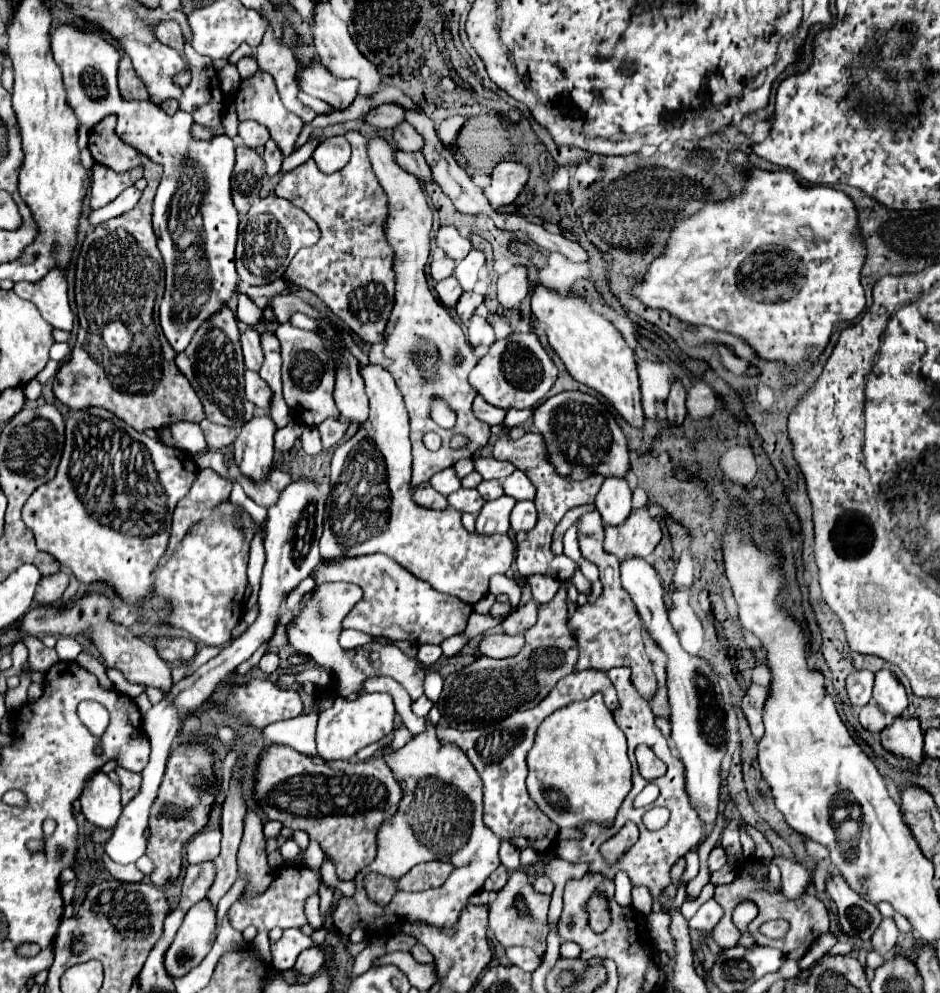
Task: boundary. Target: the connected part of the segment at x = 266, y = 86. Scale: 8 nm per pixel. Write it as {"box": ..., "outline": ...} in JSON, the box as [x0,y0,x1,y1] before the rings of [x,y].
{"box":[238,70,304,156],"outline":[[[258,70],[254,76],[250,76],[252,94],[244,96],[242,110],[244,114],[238,114],[238,120],[254,120],[270,130],[272,140],[280,146],[284,156],[290,156],[294,152],[294,142],[304,126],[304,122],[288,112],[278,96],[278,90],[272,82],[272,76],[268,72]]]}

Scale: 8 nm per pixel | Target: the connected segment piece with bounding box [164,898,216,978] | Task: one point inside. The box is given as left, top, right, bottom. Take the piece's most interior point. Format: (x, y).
(196, 935)

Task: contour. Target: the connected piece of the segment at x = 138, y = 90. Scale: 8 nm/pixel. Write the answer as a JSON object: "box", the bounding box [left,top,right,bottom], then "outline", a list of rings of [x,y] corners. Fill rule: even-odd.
{"box":[118,56,150,100],"outline":[[[122,56],[122,60],[120,60],[118,88],[120,88],[120,96],[124,96],[124,100],[150,100],[148,88],[144,86],[144,82],[140,82],[140,78],[136,78],[136,70],[128,56]]]}

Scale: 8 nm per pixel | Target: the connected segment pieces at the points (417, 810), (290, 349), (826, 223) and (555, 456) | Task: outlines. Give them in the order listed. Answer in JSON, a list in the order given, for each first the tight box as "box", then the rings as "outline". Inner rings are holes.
[{"box":[332,726,500,936],"outline":[[[428,726],[428,732],[416,734],[404,748],[396,752],[384,748],[382,752],[404,790],[404,798],[396,816],[392,816],[378,832],[376,860],[358,872],[354,898],[342,898],[336,904],[332,922],[344,934],[350,934],[354,926],[360,926],[370,936],[388,932],[394,918],[424,920],[448,928],[458,920],[468,896],[482,890],[486,878],[500,866],[500,838],[482,822],[482,780],[458,746],[440,744],[436,740],[432,726]],[[428,860],[446,860],[454,864],[454,872],[442,886],[424,892],[396,892],[388,906],[368,902],[362,884],[366,874],[378,872],[396,880],[412,866]]]},{"box":[276,322,338,426],"outline":[[[288,322],[280,324],[276,336],[282,344],[282,384],[284,400],[288,402],[294,420],[308,426],[318,426],[328,416],[338,416],[338,408],[332,400],[334,390],[334,362],[324,350],[318,334],[308,330],[296,330]]]},{"box":[634,152,866,364],"outline":[[[734,152],[730,154],[730,162],[734,166],[746,168],[750,172],[748,184],[744,188],[744,192],[736,198],[724,200],[724,202],[706,202],[704,210],[694,216],[688,218],[686,222],[680,222],[676,226],[676,230],[672,232],[672,240],[670,246],[666,248],[666,254],[662,254],[662,258],[654,260],[644,276],[644,284],[638,284],[634,288],[634,296],[640,298],[644,304],[650,304],[654,308],[664,308],[668,310],[672,316],[694,324],[694,326],[710,326],[714,330],[722,330],[722,332],[730,332],[736,336],[742,336],[762,358],[768,360],[782,360],[786,364],[802,364],[808,358],[816,360],[820,356],[820,352],[824,350],[824,346],[830,340],[832,328],[834,324],[838,324],[840,320],[852,320],[856,318],[862,310],[864,310],[864,288],[860,286],[860,268],[864,264],[866,252],[864,252],[864,242],[858,234],[858,216],[856,216],[856,208],[852,204],[852,200],[844,194],[838,192],[834,188],[826,188],[826,186],[818,186],[818,188],[802,188],[794,176],[786,170],[776,170],[776,172],[768,172],[768,170],[758,170],[752,168],[748,164],[748,156],[744,152]],[[742,266],[750,266],[746,272],[742,272]]]},{"box":[534,390,630,480],"outline":[[[574,390],[548,398],[534,410],[534,424],[548,444],[554,468],[566,478],[584,480],[592,474],[624,476],[630,466],[630,450],[626,446],[624,432],[616,424],[610,410],[590,394]]]}]

